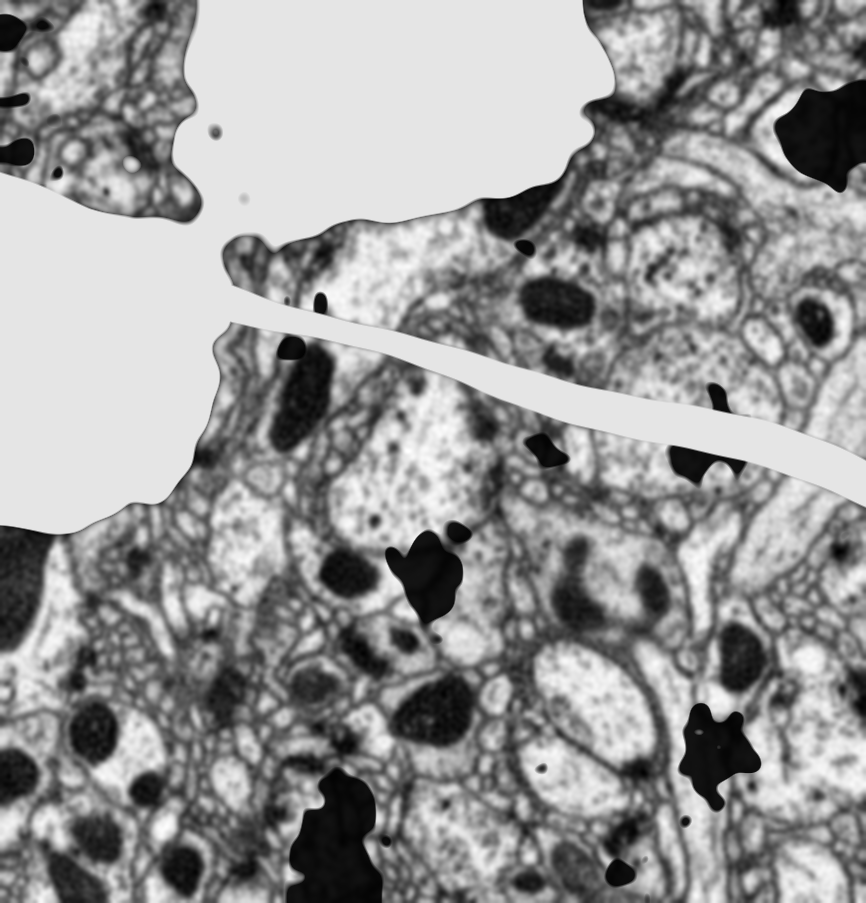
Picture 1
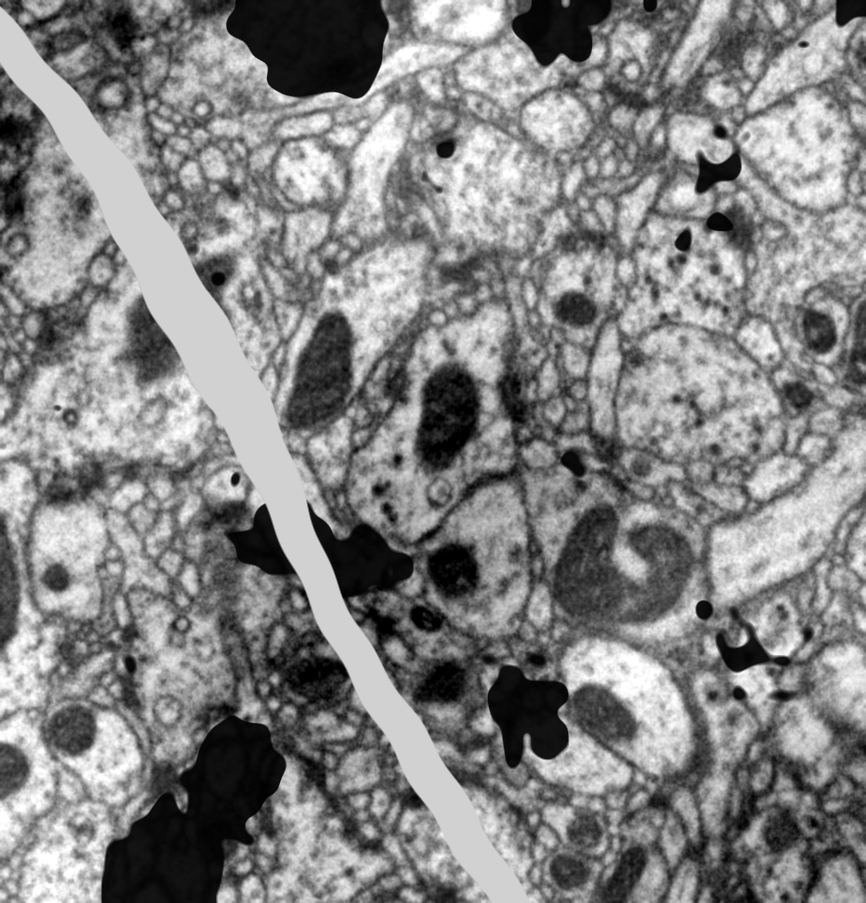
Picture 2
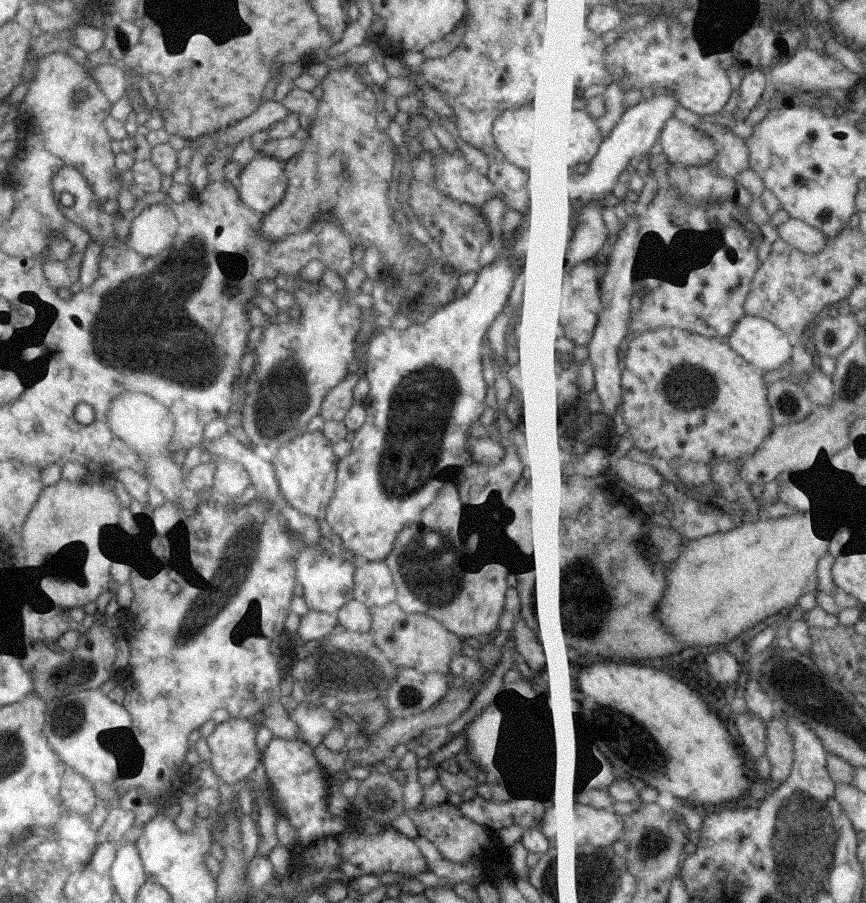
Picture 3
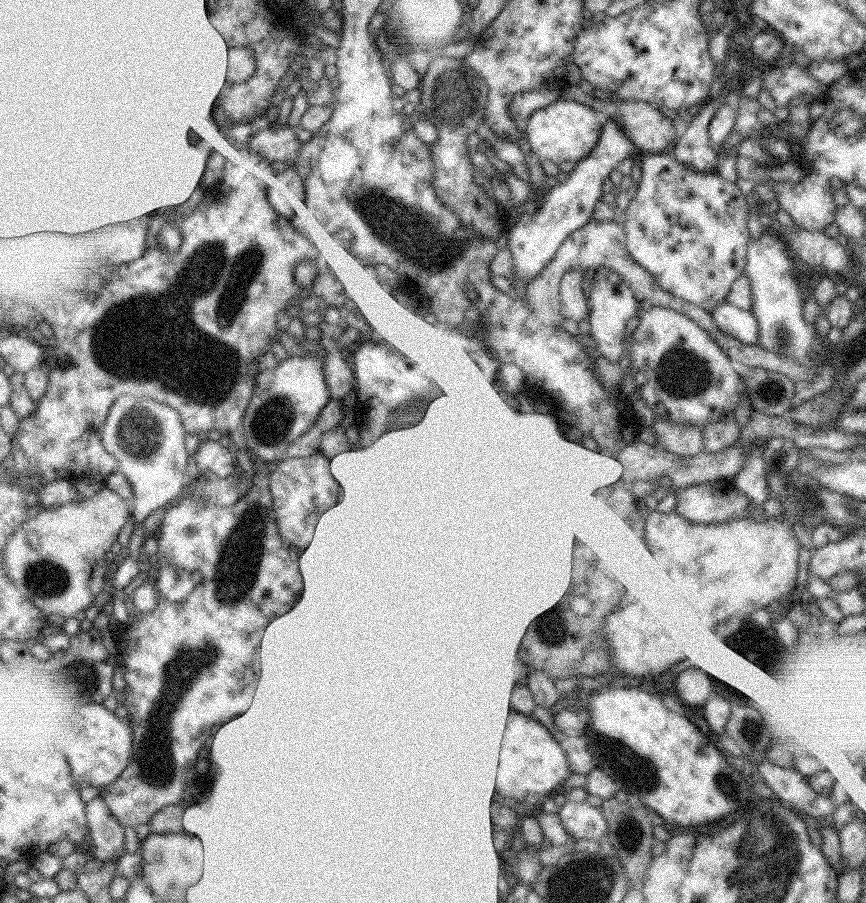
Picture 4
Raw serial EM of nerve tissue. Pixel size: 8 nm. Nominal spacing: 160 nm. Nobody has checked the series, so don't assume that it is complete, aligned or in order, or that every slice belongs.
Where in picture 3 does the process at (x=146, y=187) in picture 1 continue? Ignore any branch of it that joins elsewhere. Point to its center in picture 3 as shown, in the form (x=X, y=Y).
(x=56, y=129)

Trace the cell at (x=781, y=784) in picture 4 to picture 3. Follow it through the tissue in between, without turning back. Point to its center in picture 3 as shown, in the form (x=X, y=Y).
(x=862, y=809)

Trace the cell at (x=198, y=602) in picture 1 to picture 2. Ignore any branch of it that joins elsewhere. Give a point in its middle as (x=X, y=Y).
(x=140, y=572)

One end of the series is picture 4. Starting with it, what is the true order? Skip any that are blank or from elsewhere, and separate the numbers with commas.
4, 3, 2, 1

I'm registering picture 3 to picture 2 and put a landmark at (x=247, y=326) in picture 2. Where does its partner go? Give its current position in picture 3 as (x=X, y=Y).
(x=206, y=340)

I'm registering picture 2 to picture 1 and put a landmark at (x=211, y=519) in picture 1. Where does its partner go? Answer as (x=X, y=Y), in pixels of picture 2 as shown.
(x=194, y=516)

